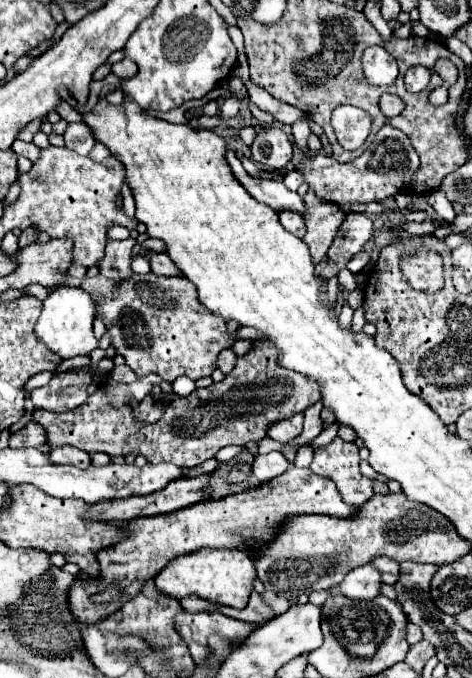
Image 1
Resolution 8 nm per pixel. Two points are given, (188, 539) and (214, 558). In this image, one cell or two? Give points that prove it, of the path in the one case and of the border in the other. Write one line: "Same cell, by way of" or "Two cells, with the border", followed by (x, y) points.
Two cells, with the border (163, 570), (163, 567), (166, 567), (173, 559), (178, 558), (179, 555), (191, 554), (193, 551), (202, 550), (202, 548), (230, 547), (247, 549)

